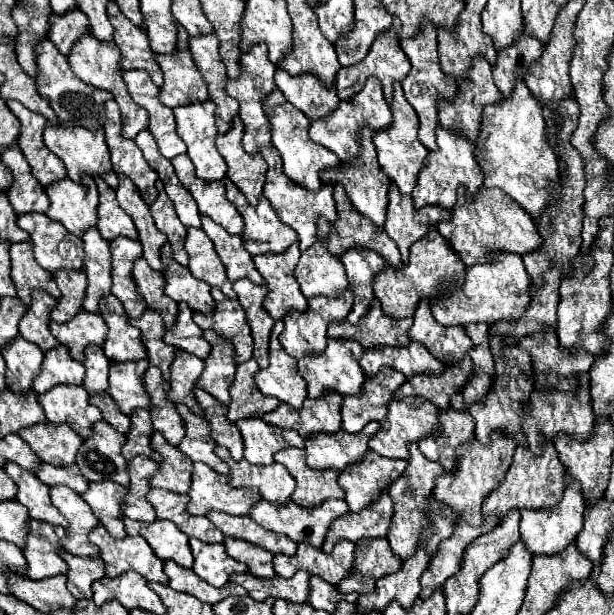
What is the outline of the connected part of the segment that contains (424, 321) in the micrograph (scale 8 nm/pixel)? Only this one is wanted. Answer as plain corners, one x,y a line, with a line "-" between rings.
427,298
419,300
413,320
415,322
409,330
409,336
413,340
425,344
427,350
445,364
455,364
465,354
469,354
469,348
473,348
469,336
465,336
463,328
457,328
457,326
445,328
445,326
437,324
437,320
433,320

